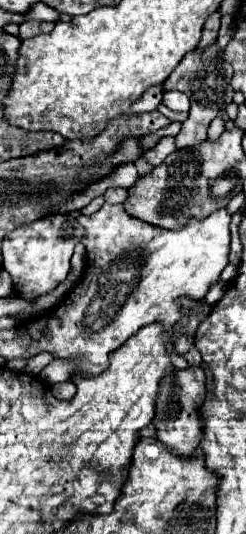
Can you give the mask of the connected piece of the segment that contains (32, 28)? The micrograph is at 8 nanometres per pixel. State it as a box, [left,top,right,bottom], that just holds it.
[18,20,54,40]

